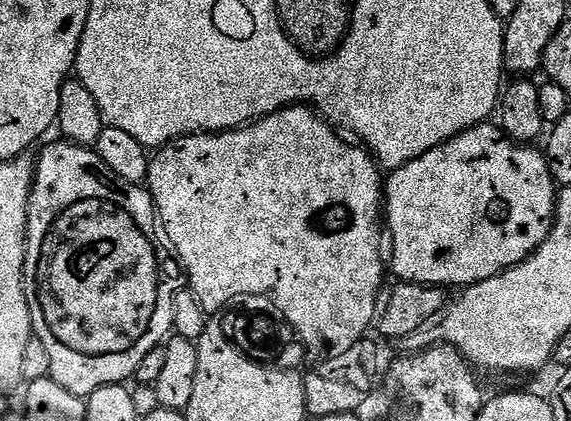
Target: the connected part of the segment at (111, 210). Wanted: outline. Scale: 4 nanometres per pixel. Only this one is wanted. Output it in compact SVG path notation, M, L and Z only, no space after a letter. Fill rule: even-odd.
M69 141L57 142L47 142L41 148L42 156L36 159L34 188L30 190L30 212L26 226L26 264L24 265L26 296L34 326L33 338L44 341L44 349L48 349L50 378L56 381L56 385L64 385L68 393L85 397L96 393L96 389L104 385L125 384L133 380L136 369L140 369L140 361L144 361L144 357L148 357L152 349L165 344L174 329L172 305L176 293L183 290L184 272L177 258L172 257L160 234L160 220L155 212L154 199L149 190L145 186L124 181L124 177L116 177L116 173L112 173L112 169L108 169L105 161L98 156L97 150L79 147L77 143Z

